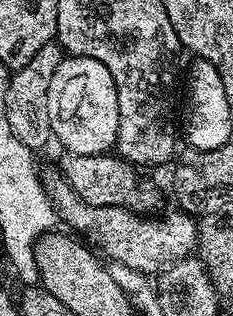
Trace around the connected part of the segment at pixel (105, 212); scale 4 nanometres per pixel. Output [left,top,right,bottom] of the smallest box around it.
[40,166,198,277]

